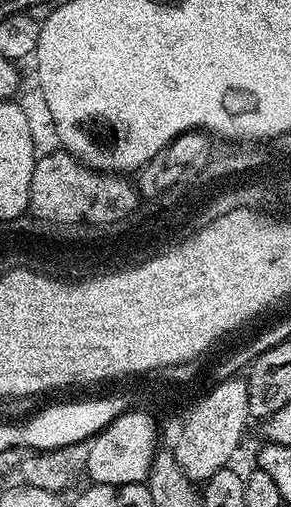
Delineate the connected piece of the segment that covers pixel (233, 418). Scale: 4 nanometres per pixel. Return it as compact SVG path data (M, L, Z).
M235 376L218 385L211 385L206 402L195 410L193 417L185 417L185 437L174 459L195 484L205 484L216 472L227 469L242 442L246 425L252 422L248 412L248 388L241 377Z

